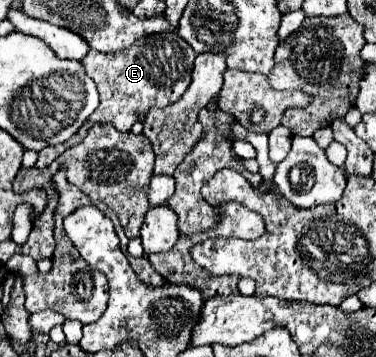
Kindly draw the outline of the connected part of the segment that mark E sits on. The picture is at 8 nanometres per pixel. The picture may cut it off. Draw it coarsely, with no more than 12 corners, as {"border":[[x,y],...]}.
{"border":[[176,31],[82,59],[100,105],[74,137],[42,149],[48,167],[90,125],[130,131],[176,103],[196,53]]}

